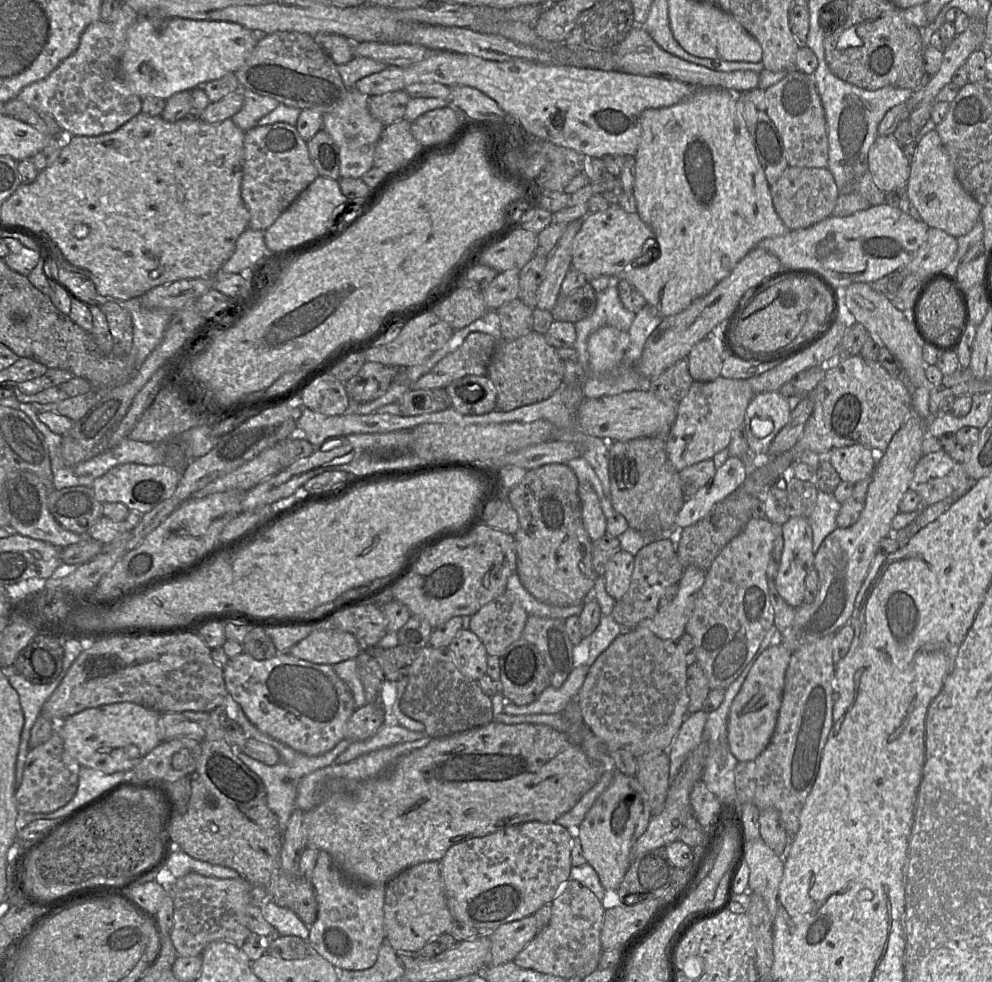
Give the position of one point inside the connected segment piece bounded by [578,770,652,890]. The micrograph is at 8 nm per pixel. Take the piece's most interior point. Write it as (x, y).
(621, 814)

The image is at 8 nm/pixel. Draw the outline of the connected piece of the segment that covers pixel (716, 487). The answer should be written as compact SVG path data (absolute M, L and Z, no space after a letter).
M730 456L715 476L698 492L687 498L675 519L675 529L683 529L704 518L712 508L743 485L749 467L742 458Z

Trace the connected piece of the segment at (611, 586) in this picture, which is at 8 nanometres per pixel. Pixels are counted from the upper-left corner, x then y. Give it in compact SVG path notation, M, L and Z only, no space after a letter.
M620 550L610 558L604 573L607 593L615 600L621 599L628 591L634 570L635 556Z

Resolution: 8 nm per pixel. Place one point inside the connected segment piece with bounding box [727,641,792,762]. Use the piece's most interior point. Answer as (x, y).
(752, 719)

